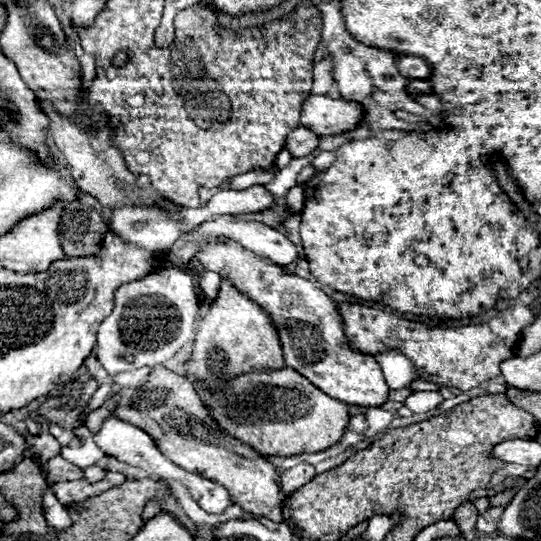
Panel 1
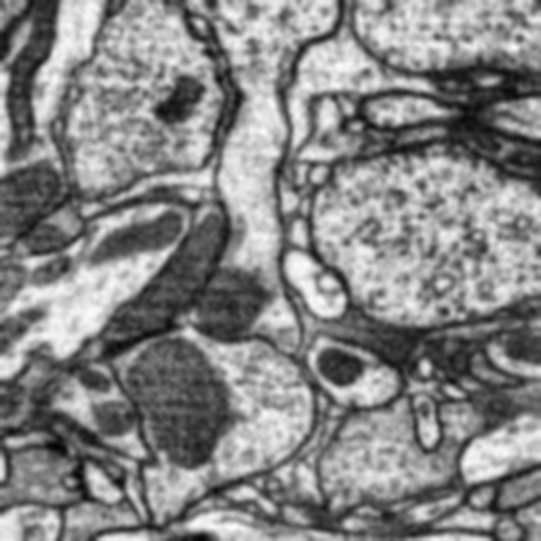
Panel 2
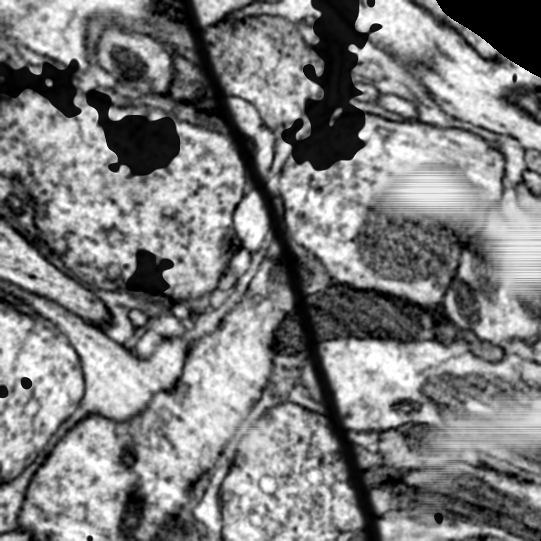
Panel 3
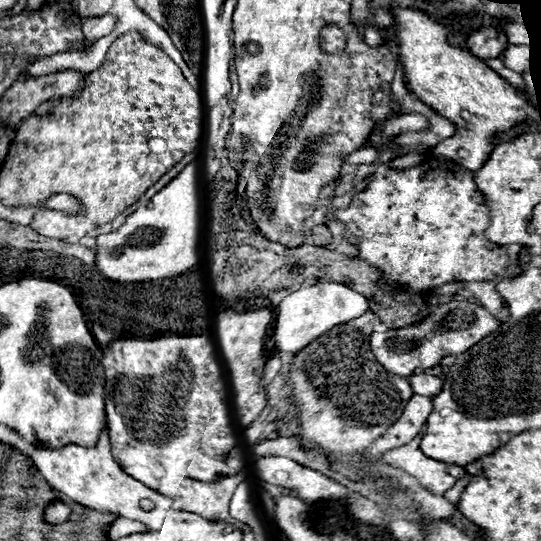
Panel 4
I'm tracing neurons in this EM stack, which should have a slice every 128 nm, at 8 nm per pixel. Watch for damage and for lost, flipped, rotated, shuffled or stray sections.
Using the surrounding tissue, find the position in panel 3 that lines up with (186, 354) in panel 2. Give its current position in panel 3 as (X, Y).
(362, 250)

